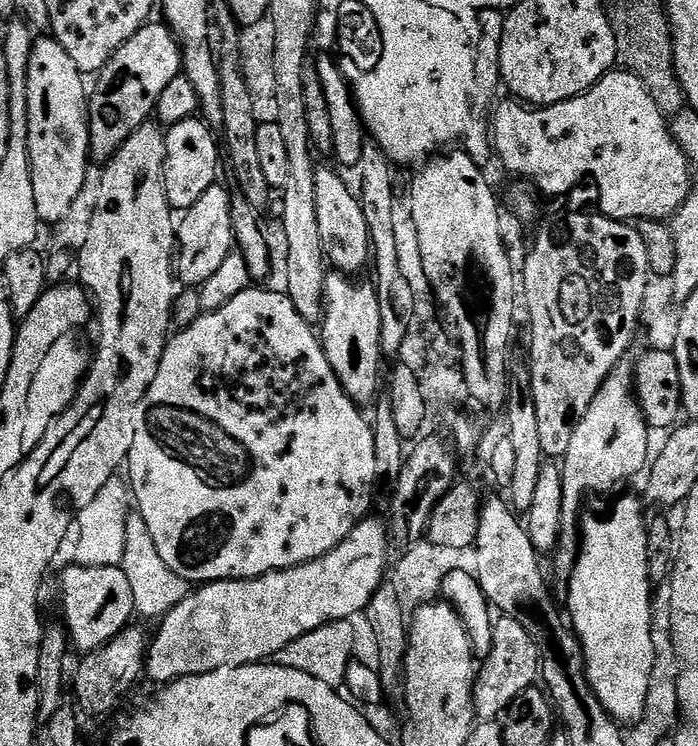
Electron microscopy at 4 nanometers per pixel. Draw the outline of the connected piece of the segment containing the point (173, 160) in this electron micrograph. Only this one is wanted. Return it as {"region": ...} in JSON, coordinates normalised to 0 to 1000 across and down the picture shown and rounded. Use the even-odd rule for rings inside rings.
{"region":[[[271,158],[245,168],[239,173],[235,189],[238,190],[238,212],[235,213],[235,248],[238,249],[238,265],[241,272],[252,282],[268,282],[278,276],[278,271],[284,271],[284,265],[289,265],[289,260],[295,260],[295,255],[301,255],[301,249],[311,245],[309,218],[315,214],[315,204],[309,200],[311,178],[304,174],[287,158]]]}

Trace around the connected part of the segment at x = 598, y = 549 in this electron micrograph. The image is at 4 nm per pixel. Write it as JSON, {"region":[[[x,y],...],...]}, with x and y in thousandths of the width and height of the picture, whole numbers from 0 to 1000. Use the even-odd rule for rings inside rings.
{"region":[[[894,665],[867,692],[835,693],[831,737],[825,759],[817,767],[819,780],[814,786],[814,810],[819,814],[817,831],[837,867],[837,895],[842,901],[842,912],[872,960],[894,973],[904,965],[915,968],[921,964],[937,895],[937,862],[933,855],[937,782],[930,771],[930,698],[923,697],[924,672],[918,670],[911,665]]]}

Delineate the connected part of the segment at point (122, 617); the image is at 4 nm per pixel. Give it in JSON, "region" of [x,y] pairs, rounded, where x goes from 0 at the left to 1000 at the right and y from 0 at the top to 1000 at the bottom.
{"region":[[[176,760],[97,761],[86,772],[86,815],[92,819],[89,835],[96,843],[100,863],[115,877],[133,874],[158,861],[191,832],[195,820],[192,791],[186,791],[186,775],[181,775]]]}

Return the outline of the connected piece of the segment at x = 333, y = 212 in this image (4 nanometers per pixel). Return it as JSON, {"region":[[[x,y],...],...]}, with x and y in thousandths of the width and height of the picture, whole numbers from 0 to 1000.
{"region":[[[454,224],[450,239],[450,265],[456,265],[456,308],[461,312],[461,330],[468,353],[477,361],[494,367],[516,367],[521,358],[529,358],[534,347],[532,311],[526,306],[524,290],[520,287],[517,264],[476,225]]]}

